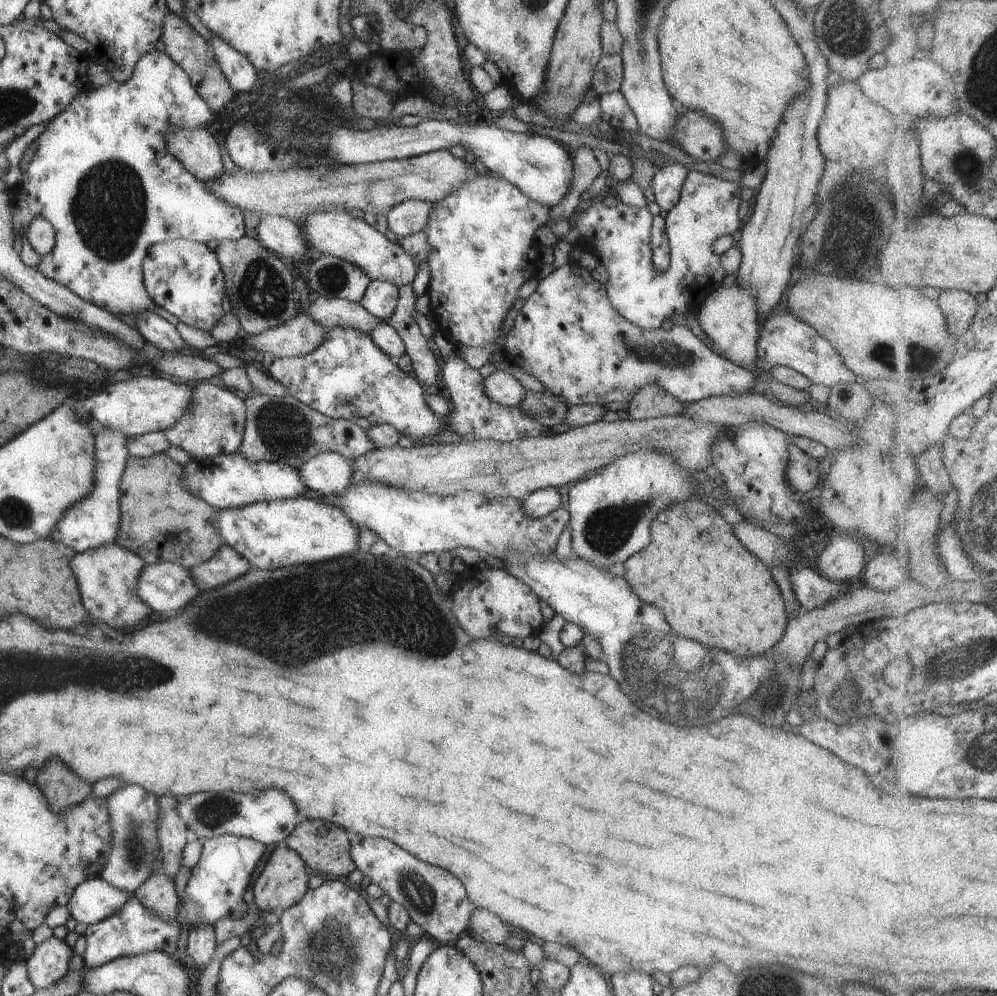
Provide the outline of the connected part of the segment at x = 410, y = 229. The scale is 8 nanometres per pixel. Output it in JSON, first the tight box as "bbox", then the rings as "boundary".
{"bbox":[384,199,432,238],"boundary":[[[405,199],[390,208],[384,216],[388,229],[401,238],[423,230],[430,215],[432,203],[417,199]]]}

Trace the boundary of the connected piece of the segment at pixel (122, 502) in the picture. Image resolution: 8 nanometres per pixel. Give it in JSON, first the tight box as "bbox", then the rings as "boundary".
{"bbox":[114,452,224,570],"boundary":[[[164,452],[150,457],[129,455],[118,487],[120,521],[114,543],[135,553],[145,561],[145,565],[169,561],[189,570],[193,565],[209,560],[224,544],[220,532],[212,525],[218,509],[192,495],[182,485],[182,466],[167,457]]]}

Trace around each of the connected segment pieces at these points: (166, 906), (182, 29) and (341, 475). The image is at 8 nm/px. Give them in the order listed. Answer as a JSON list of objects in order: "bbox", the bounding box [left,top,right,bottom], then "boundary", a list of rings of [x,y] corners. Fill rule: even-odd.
[{"bbox":[131,873,178,919],"boundary":[[[153,873],[131,893],[146,909],[159,917],[173,919],[176,914],[178,898],[173,881],[161,873]]]},{"bbox":[160,12,236,114],"boundary":[[[168,12],[162,20],[160,40],[165,46],[165,54],[169,55],[185,71],[191,86],[213,114],[217,114],[221,108],[225,108],[231,102],[236,92],[230,87],[225,75],[221,72],[211,47],[192,29],[189,23],[183,22],[183,19],[176,16],[175,13]]]},{"bbox":[297,452,352,495],"boundary":[[[332,452],[308,458],[297,470],[306,488],[322,495],[341,493],[350,484],[352,473],[351,461]]]}]

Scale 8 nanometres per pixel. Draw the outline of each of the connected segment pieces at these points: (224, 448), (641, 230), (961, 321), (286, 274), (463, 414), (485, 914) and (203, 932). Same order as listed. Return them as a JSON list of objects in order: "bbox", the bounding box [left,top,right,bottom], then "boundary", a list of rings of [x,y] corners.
[{"bbox":[164,382,245,459],"boundary":[[[209,382],[192,388],[192,404],[188,405],[185,414],[176,420],[164,435],[169,444],[179,446],[188,452],[191,458],[203,459],[235,452],[241,442],[244,431],[245,407],[243,400],[235,395],[235,391],[227,387],[217,387]]]},{"bbox":[574,171,739,330],"boundary":[[[689,171],[685,176],[678,201],[664,216],[664,231],[670,245],[669,266],[664,271],[652,267],[650,249],[650,224],[652,216],[647,207],[632,207],[617,202],[612,208],[603,203],[591,200],[581,205],[574,213],[575,227],[579,231],[579,238],[575,244],[585,252],[589,252],[602,264],[607,272],[607,282],[603,284],[611,306],[627,321],[645,330],[655,330],[664,318],[682,322],[685,316],[697,319],[697,308],[711,292],[721,287],[721,280],[725,277],[718,255],[713,252],[712,244],[716,238],[732,235],[737,230],[737,206],[739,206],[738,183],[722,180],[720,177],[697,171]]]},{"bbox":[935,289,979,339],"boundary":[[[951,289],[935,294],[948,320],[950,331],[956,339],[959,338],[971,326],[978,313],[979,303],[967,291]]]},{"bbox":[213,233,297,334],"boundary":[[[245,233],[237,240],[220,240],[213,251],[224,276],[224,290],[229,296],[230,310],[245,332],[259,334],[297,314],[291,273],[275,253],[266,249],[252,234]]]},{"bbox":[438,356,549,443],"boundary":[[[458,356],[438,359],[439,374],[449,393],[449,412],[444,417],[445,437],[469,441],[489,439],[496,443],[506,443],[517,439],[549,436],[545,428],[532,416],[527,416],[519,407],[506,407],[492,400],[484,393],[482,378],[477,369],[471,369]]]},{"bbox":[468,907,509,944],"boundary":[[[474,907],[468,920],[468,932],[488,943],[503,944],[509,936],[509,926],[496,914]]]},{"bbox":[186,923,216,970],"boundary":[[[193,923],[187,934],[186,952],[201,970],[213,956],[216,947],[214,930],[209,923]]]}]

